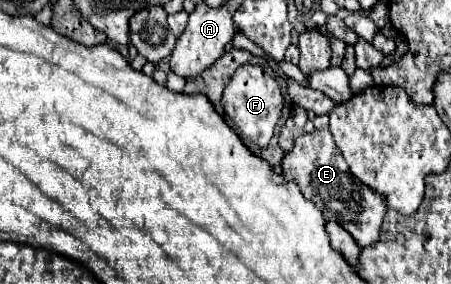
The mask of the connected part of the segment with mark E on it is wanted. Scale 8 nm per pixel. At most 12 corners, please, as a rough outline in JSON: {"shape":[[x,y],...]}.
{"shape":[[329,129],[299,135],[283,177],[361,247],[387,205],[349,173]]}

